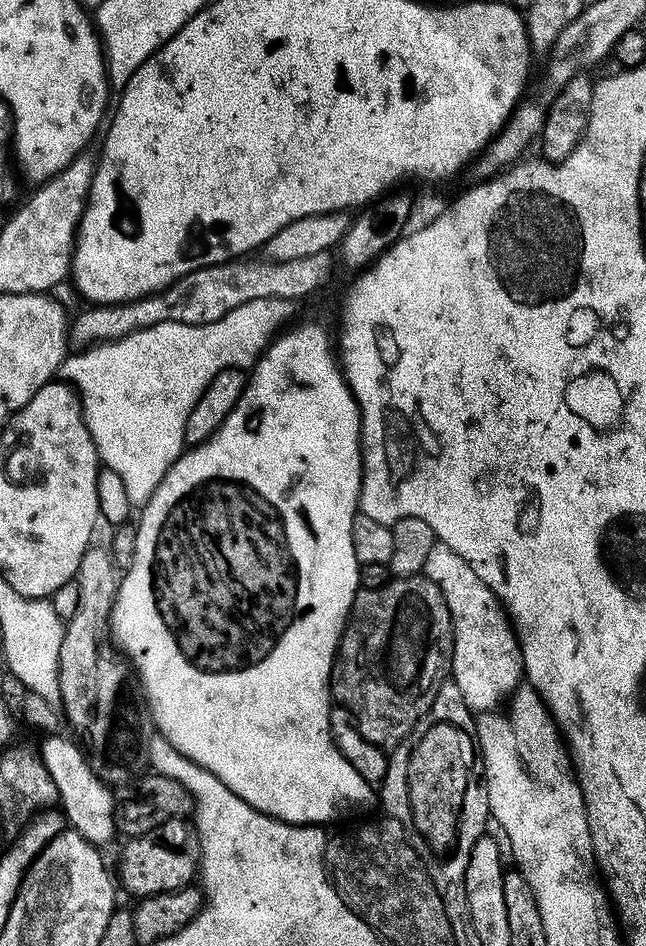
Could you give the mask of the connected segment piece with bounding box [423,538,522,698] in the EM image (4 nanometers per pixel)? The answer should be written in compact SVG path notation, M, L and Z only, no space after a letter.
M437 538L427 555L423 571L440 583L452 611L452 625L456 631L455 683L465 697L480 696L492 692L512 680L522 668L520 644L512 630L512 621L492 584L468 558L458 554L454 546Z

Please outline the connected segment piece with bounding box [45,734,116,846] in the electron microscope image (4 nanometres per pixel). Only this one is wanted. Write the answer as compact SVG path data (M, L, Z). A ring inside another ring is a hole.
M62 734L46 740L46 759L49 781L54 784L55 793L69 815L73 831L87 835L92 841L103 846L116 836L113 824L114 801L112 789L92 772L83 749L80 749Z

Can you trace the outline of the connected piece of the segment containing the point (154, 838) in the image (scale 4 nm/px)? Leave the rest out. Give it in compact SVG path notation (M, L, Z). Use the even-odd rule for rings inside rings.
M191 818L171 820L150 834L134 836L123 843L120 853L114 856L114 879L119 891L129 892L133 901L183 892L197 883L204 861L204 840Z

